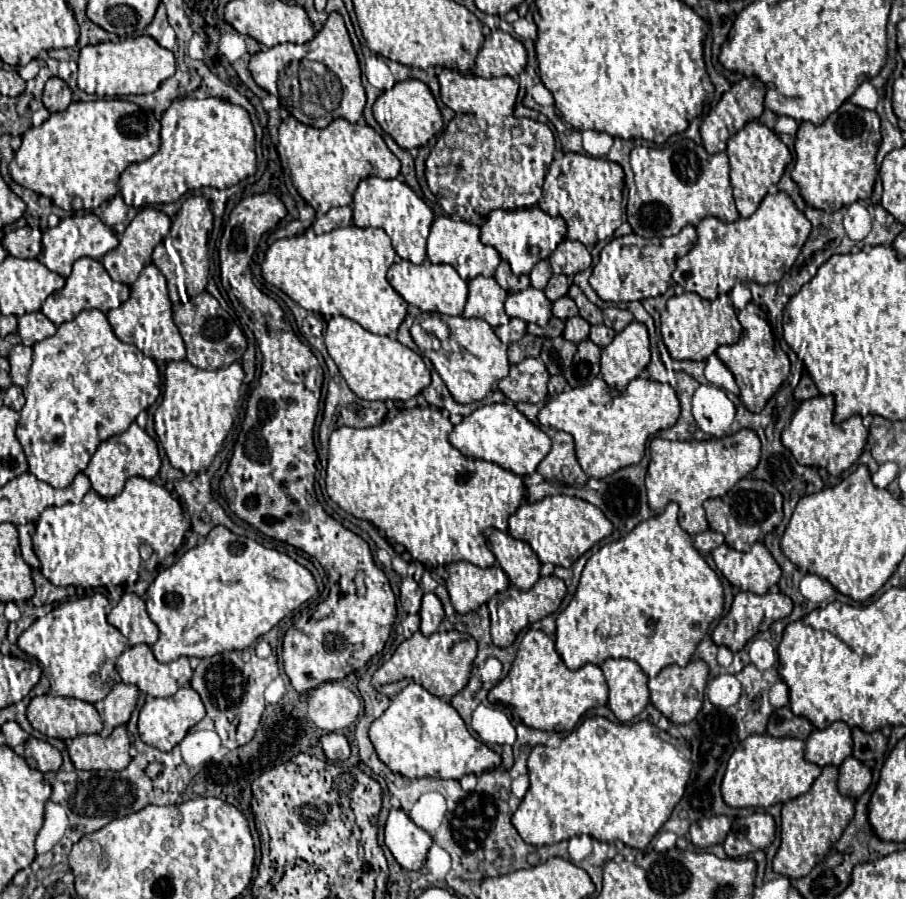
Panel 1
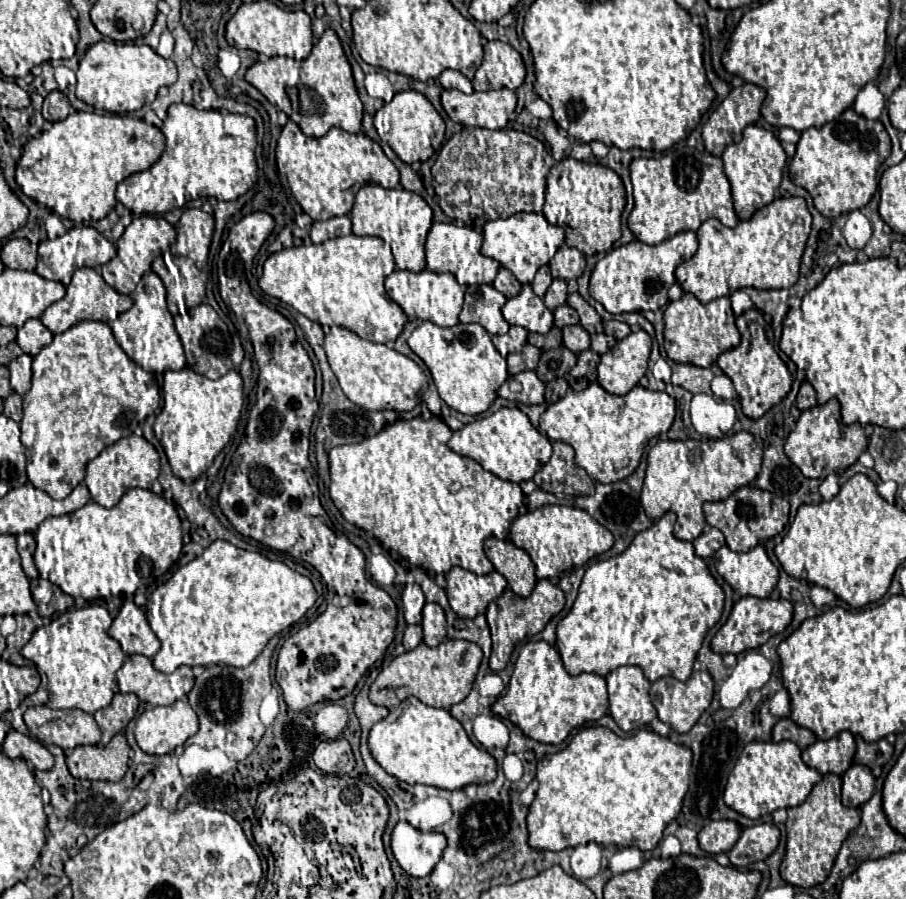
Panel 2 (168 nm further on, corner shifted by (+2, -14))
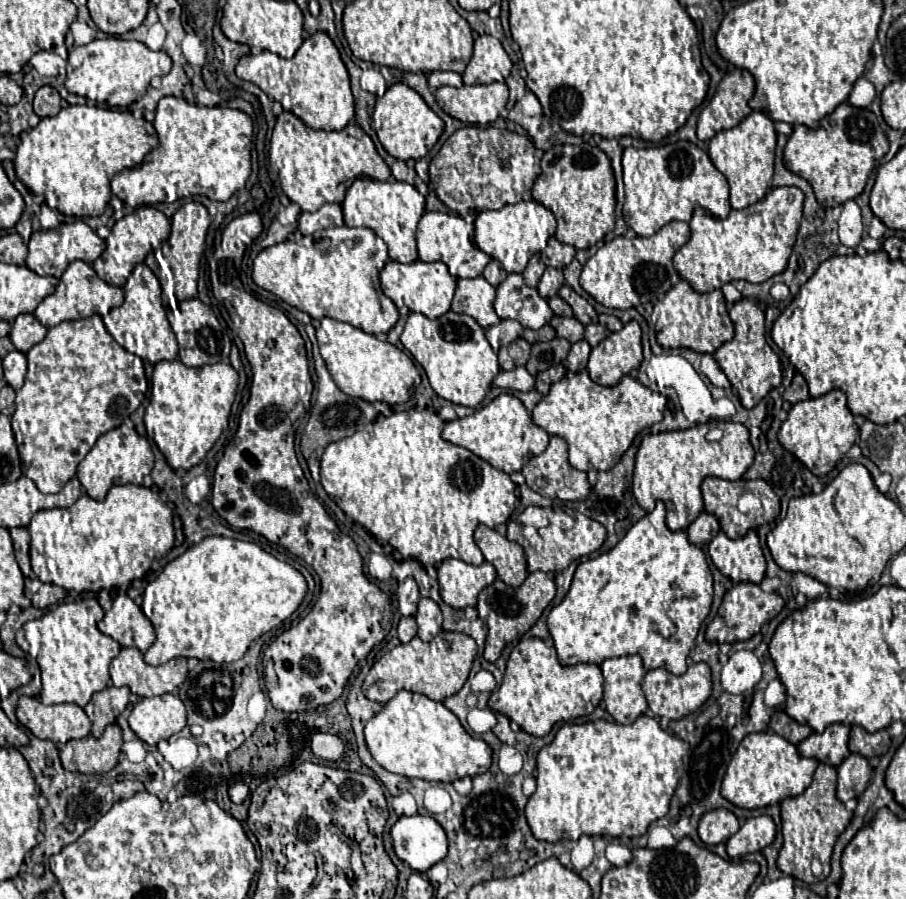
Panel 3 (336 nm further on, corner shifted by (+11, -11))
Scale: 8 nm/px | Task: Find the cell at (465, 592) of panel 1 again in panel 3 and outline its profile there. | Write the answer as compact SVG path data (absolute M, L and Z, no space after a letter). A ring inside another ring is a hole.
M446 559L437 566L440 597L454 609L476 607L478 593L496 579L496 569L490 563L470 565L460 559Z

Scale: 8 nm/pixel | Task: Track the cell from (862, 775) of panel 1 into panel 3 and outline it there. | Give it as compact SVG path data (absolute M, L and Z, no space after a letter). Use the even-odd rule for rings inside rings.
M852 753L838 765L838 799L846 803L848 799L860 797L872 779L872 767L868 759Z

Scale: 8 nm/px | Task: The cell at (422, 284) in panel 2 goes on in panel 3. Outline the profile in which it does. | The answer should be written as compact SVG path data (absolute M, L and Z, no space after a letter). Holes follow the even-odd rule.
M388 261L386 267L380 271L380 285L386 297L390 297L396 307L406 305L414 313L424 313L428 319L438 319L446 311L450 311L450 303L454 297L456 289L456 279L450 277L446 265L442 261L414 261L414 263L398 263L398 261Z

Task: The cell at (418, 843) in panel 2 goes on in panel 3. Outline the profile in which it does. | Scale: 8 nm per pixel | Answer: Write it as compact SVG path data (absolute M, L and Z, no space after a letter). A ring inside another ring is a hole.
M430 815L400 817L392 827L396 855L412 869L424 873L448 853L448 839L442 825Z

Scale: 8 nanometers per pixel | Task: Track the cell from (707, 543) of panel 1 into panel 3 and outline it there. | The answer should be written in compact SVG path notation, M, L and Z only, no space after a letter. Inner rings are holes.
M704 511L704 513L700 513L690 523L690 527L688 527L688 539L694 545L706 545L706 543L710 543L716 537L718 531L720 531L718 519L714 515L710 515L710 513Z

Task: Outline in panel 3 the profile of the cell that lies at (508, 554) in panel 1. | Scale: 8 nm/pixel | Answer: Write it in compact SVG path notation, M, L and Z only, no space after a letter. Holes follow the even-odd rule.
M486 525L476 527L474 539L480 551L484 553L484 559L496 567L498 577L506 585L522 585L522 581L528 577L528 569L524 549L518 543L508 541L500 531L490 529Z

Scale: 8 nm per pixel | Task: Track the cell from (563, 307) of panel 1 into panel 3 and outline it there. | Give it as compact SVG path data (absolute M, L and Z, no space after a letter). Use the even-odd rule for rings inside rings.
M550 297L548 299L548 303L550 303L550 307L552 307L552 311L556 313L556 315L562 315L562 317L572 317L572 307L562 299L562 297Z

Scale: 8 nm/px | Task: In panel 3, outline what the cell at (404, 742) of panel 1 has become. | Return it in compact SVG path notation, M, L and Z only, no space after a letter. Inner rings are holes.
M398 691L382 711L366 723L364 735L376 763L404 777L454 783L466 775L486 773L492 763L492 747L484 739L472 737L444 703L432 701L422 693Z

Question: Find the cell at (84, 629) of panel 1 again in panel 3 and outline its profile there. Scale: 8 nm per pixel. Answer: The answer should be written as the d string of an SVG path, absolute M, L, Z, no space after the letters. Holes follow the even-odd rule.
M86 597L72 603L62 603L50 609L40 619L24 623L16 633L16 643L22 651L34 657L42 671L42 693L40 701L44 705L56 703L76 703L84 707L96 691L108 687L110 675L108 665L120 653L120 645L98 631L98 621L104 617L102 607L96 599Z

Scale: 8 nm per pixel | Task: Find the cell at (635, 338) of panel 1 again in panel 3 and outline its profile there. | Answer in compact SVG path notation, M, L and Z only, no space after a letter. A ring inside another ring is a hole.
M628 321L622 331L610 333L600 341L588 359L590 379L598 385L616 385L620 377L638 369L642 363L642 343L638 321Z

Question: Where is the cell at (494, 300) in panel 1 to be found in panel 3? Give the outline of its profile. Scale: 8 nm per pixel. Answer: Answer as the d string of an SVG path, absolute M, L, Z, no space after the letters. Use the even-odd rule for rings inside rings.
M484 277L458 279L452 311L474 317L484 329L490 325L498 325L500 317L494 311L494 295L496 289Z

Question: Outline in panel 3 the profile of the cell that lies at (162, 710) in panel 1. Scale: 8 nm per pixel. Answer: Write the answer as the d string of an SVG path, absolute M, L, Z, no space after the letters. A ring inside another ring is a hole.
M166 693L166 695L160 695L160 697L144 697L140 699L130 717L128 717L128 723L130 723L130 729L148 745L156 745L160 739L168 739L172 737L174 733L182 731L186 727L186 707L184 703L172 695L172 693Z

